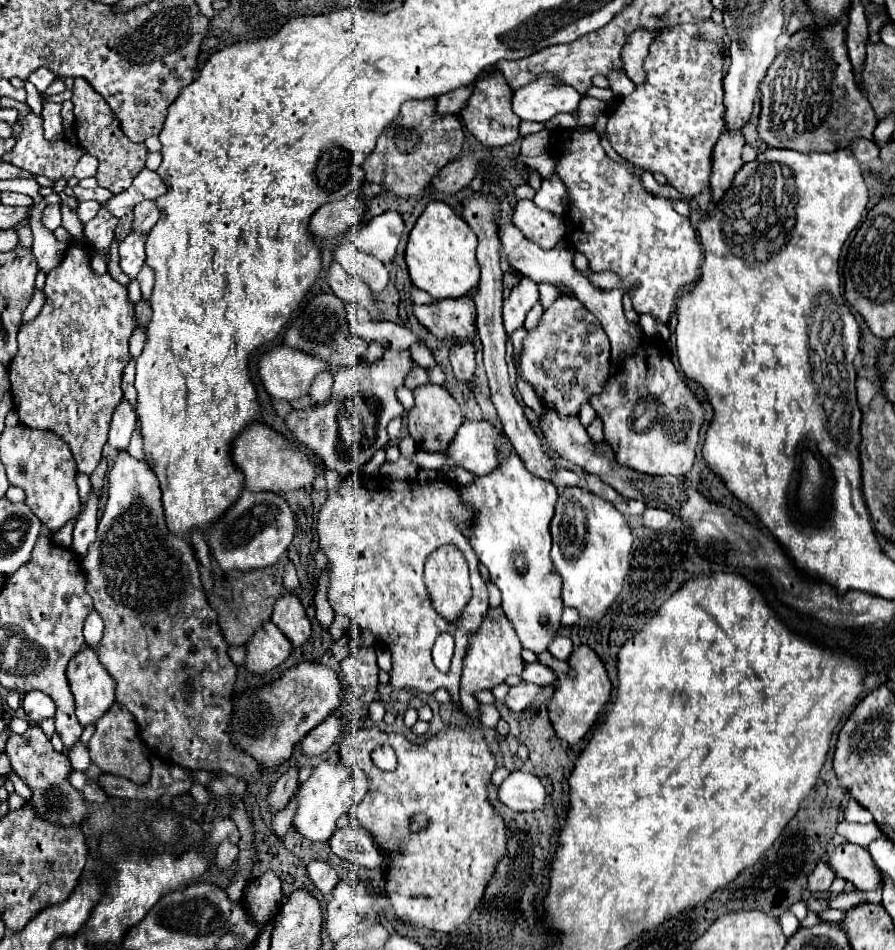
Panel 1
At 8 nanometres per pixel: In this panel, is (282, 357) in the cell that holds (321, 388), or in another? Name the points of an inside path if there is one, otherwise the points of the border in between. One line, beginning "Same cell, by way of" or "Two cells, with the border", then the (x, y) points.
Two cells, with the border (308, 394), (309, 388), (312, 384), (312, 379), (315, 379), (315, 376), (319, 374), (320, 371), (333, 371)

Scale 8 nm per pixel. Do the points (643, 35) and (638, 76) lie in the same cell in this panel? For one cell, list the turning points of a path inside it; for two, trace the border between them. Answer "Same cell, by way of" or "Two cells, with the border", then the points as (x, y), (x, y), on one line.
Same cell, by way of (639, 74)

